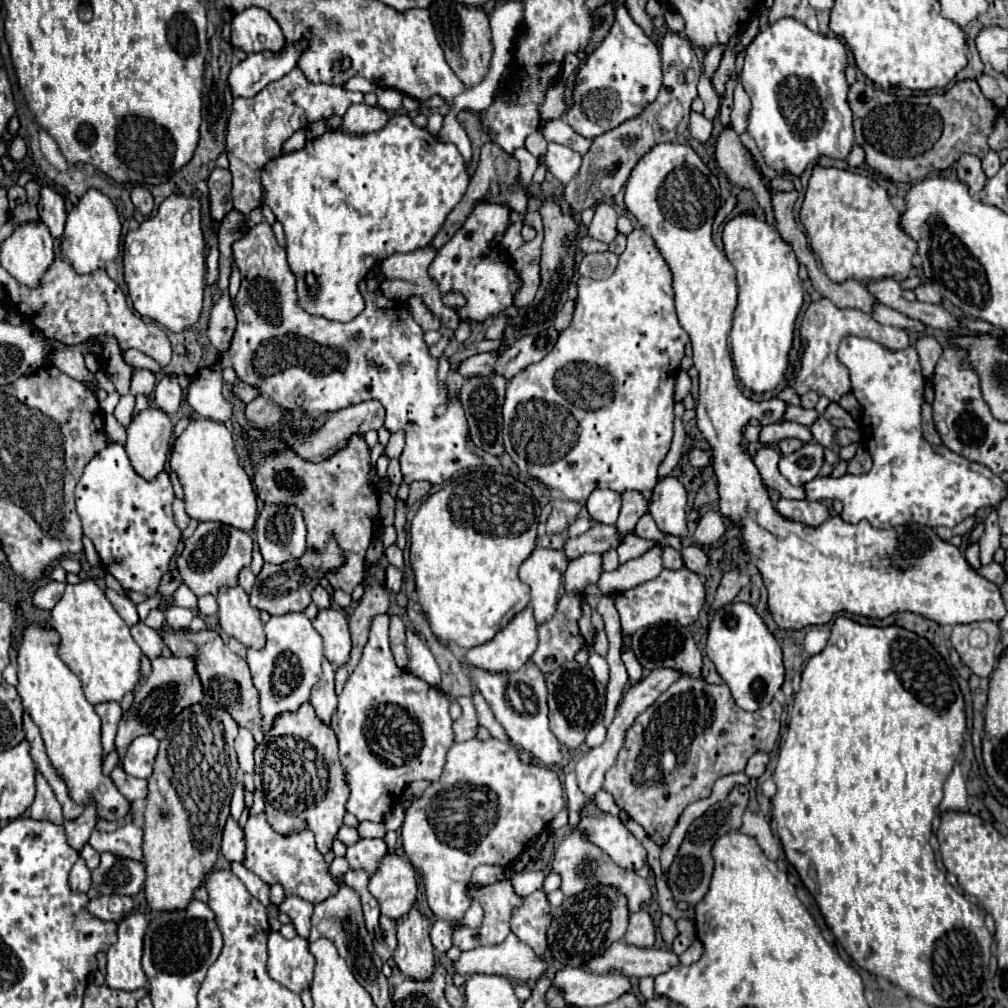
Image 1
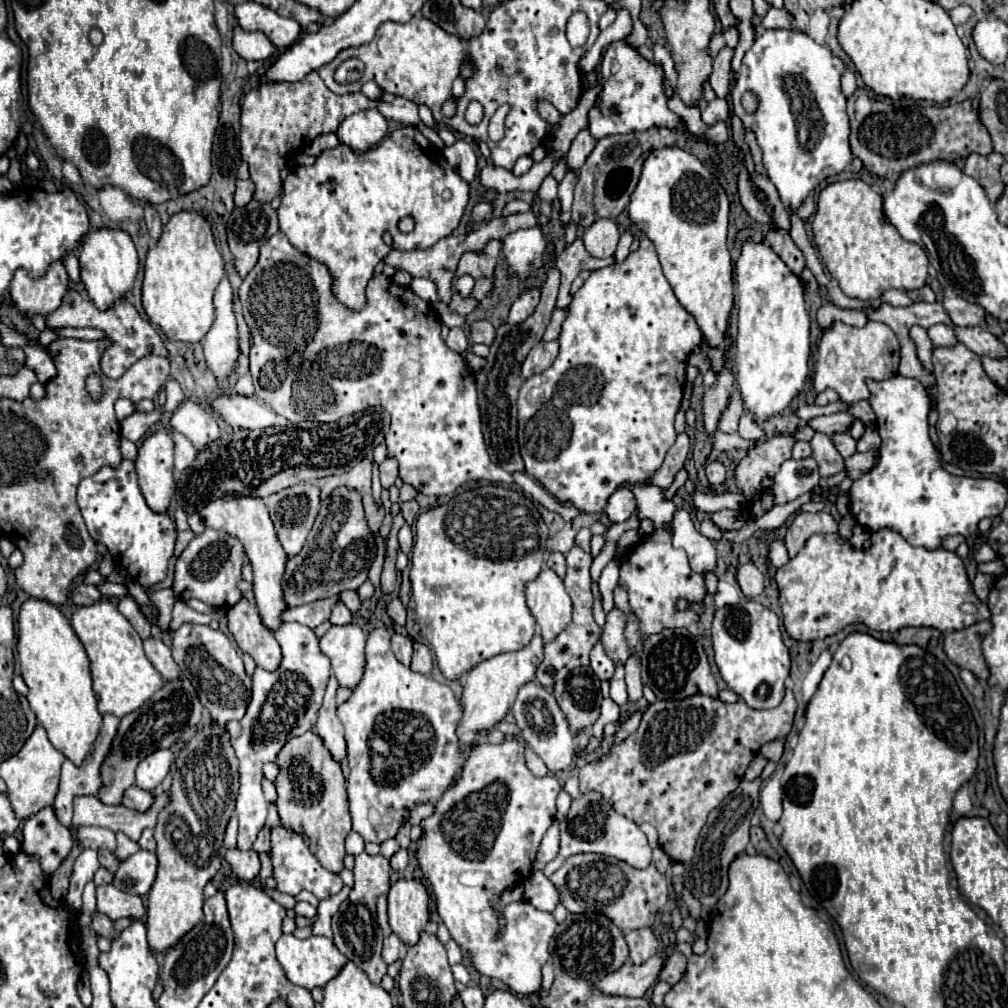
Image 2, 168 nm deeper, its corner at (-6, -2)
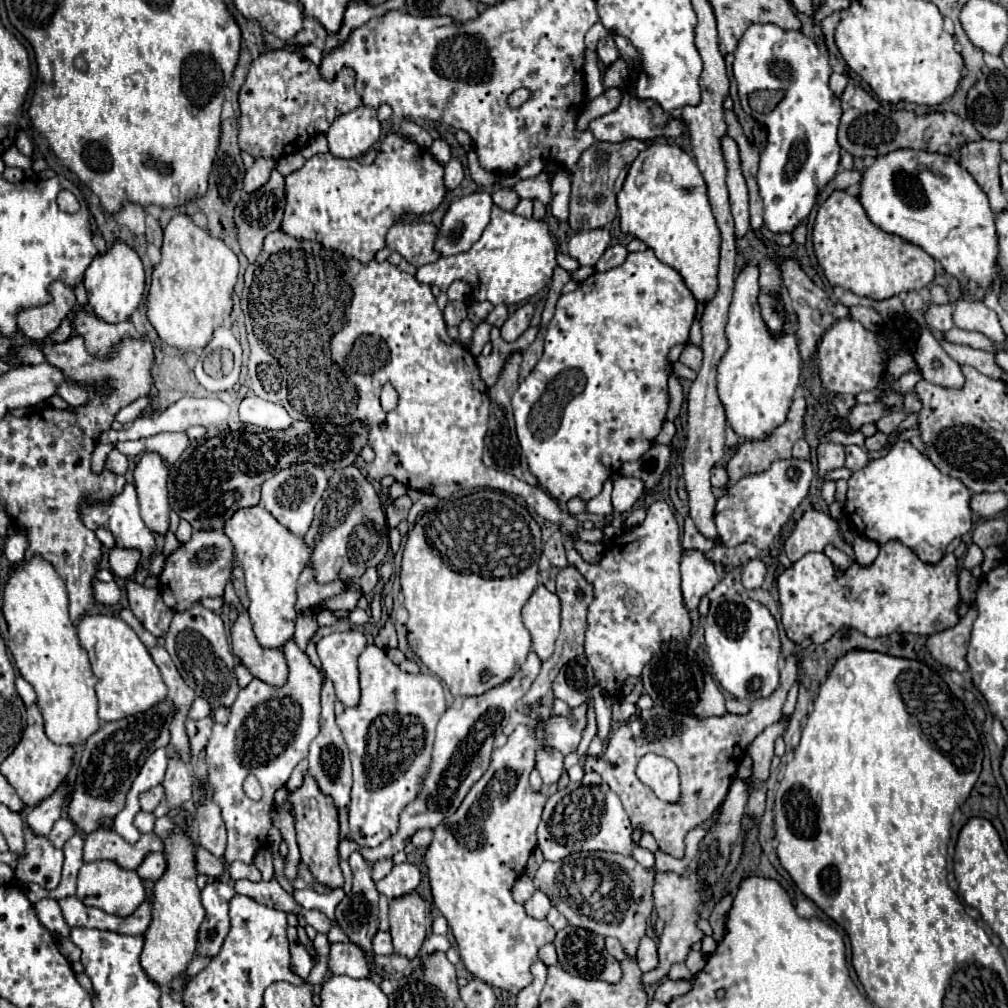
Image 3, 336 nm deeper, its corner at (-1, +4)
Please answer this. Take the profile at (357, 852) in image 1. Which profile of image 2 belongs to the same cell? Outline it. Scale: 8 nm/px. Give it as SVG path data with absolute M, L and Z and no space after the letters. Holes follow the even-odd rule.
M359 853L355 857L355 885L351 889L351 895L341 903L339 913L333 915L331 927L333 927L333 943L335 947L347 957L351 959L367 977L373 985L379 985L383 975L387 973L387 963L381 959L381 945L383 945L383 935L381 935L381 927L377 923L377 901L375 897L381 893L389 891L389 879L391 879L391 865L389 859L379 855L369 855L369 853Z

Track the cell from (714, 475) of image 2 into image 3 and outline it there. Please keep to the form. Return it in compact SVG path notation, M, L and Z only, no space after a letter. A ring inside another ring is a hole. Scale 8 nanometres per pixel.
M716 465L716 469L712 469L712 485L718 489L726 489L728 487L728 473L726 467Z

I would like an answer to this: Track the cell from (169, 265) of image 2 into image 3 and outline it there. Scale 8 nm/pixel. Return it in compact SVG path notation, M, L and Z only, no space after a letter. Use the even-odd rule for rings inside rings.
M176 215L164 229L162 261L154 267L148 293L148 319L160 339L186 353L200 353L212 333L226 325L232 313L234 285L238 281L238 257L220 239L196 227L188 215Z

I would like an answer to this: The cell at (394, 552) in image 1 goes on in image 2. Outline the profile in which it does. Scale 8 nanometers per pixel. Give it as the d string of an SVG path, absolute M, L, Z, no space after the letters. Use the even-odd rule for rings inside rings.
M403 525L403 527L401 527L401 531L399 531L399 545L401 545L401 551L403 551L403 553L411 553L413 535L411 535L409 525Z

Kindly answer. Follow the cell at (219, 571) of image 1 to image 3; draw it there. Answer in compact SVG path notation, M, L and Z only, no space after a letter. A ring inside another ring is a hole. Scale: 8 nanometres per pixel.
M196 531L188 543L180 545L166 559L166 565L158 577L158 589L164 603L172 611L186 611L206 597L222 597L224 585L232 577L232 561L232 543L222 531Z

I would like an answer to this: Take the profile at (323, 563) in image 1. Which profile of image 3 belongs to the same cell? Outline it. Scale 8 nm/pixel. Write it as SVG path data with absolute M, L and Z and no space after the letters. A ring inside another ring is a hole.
M356 465L340 469L330 477L328 489L324 491L320 505L316 505L314 521L304 539L314 547L310 563L314 565L320 583L334 581L336 577L344 577L344 581L362 577L370 561L372 565L382 563L384 551L388 551L386 515L376 489Z

